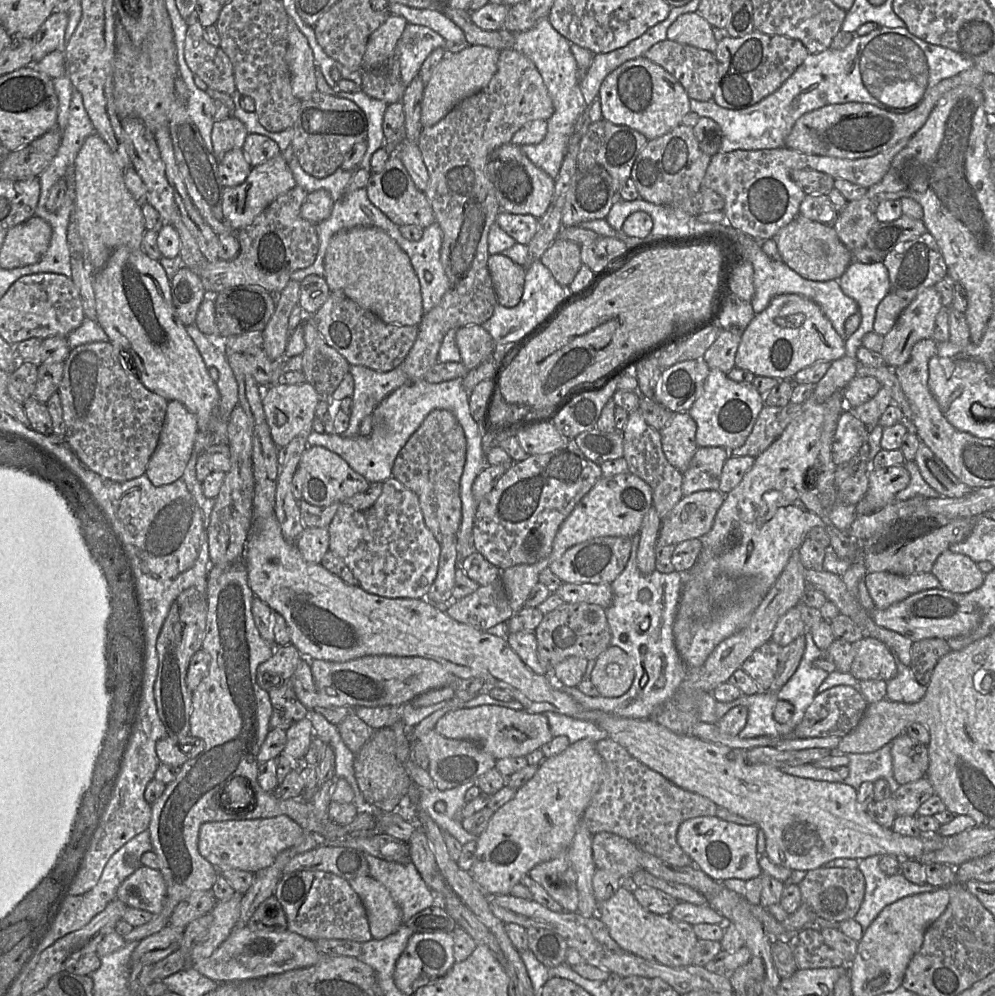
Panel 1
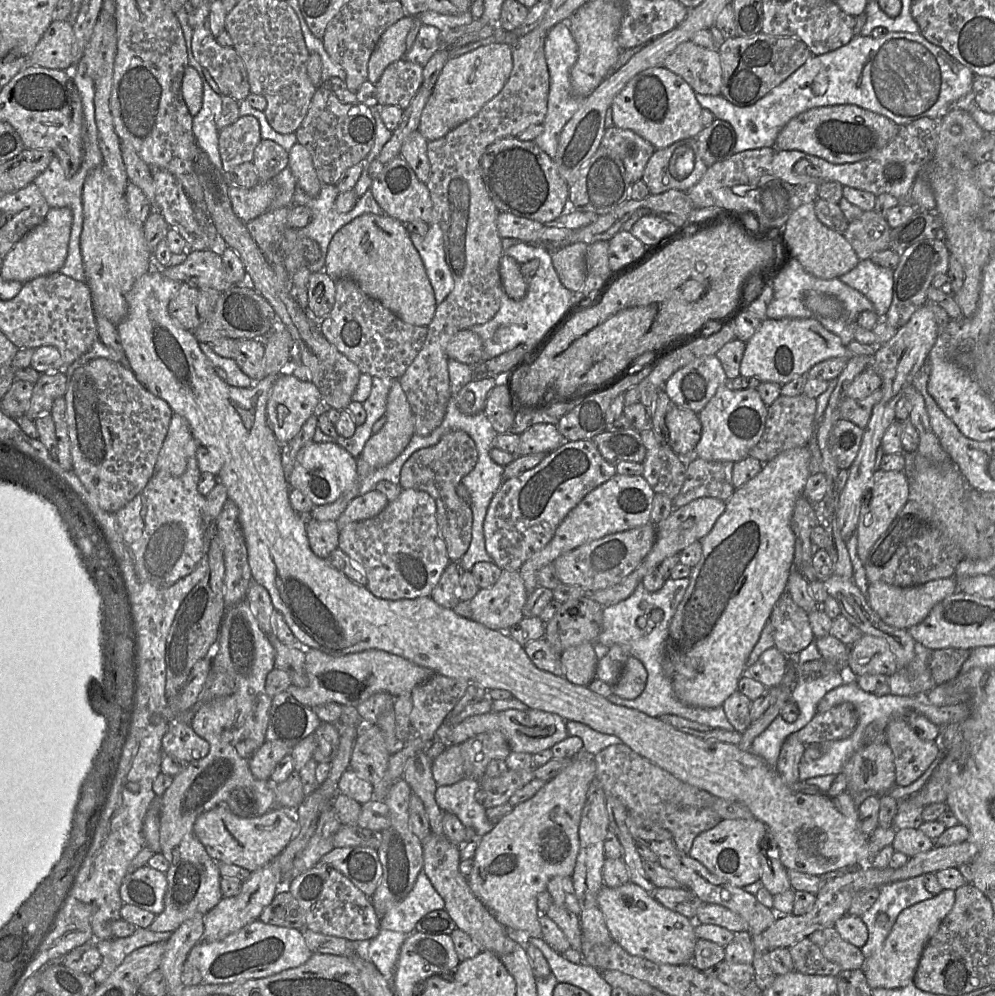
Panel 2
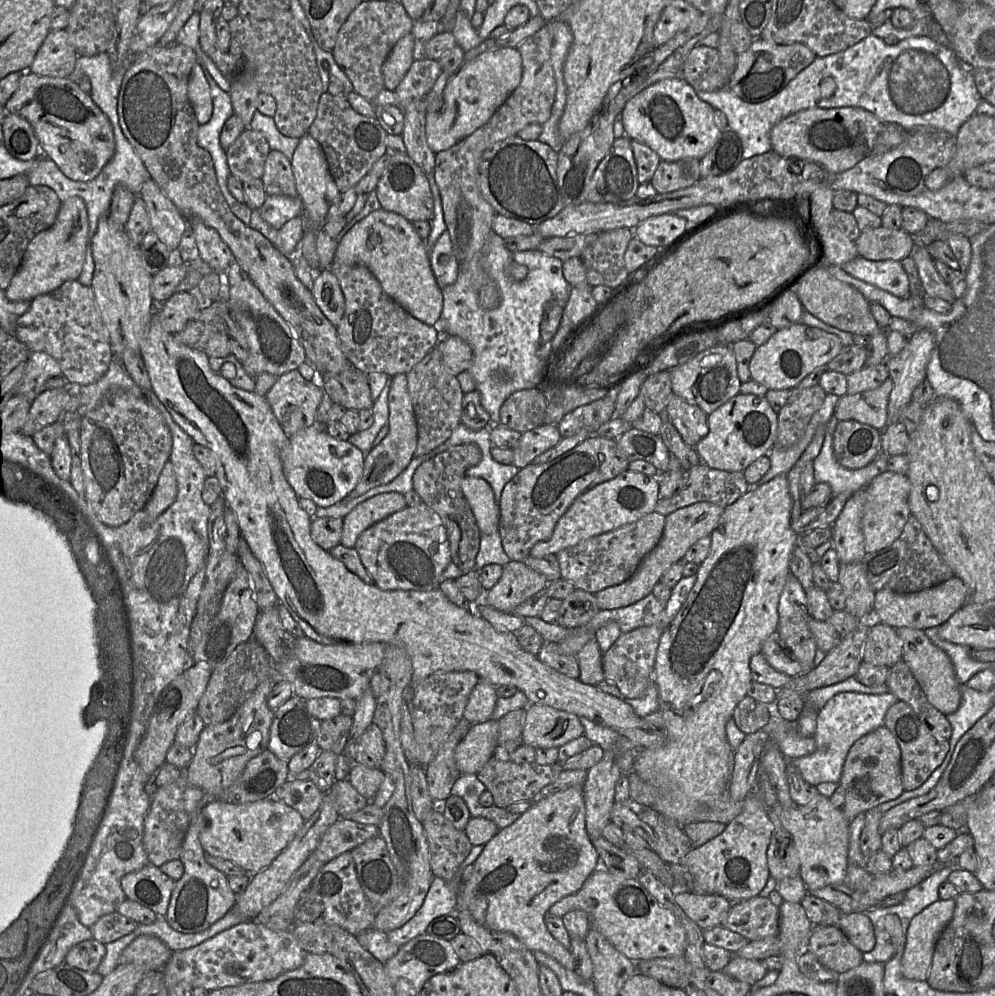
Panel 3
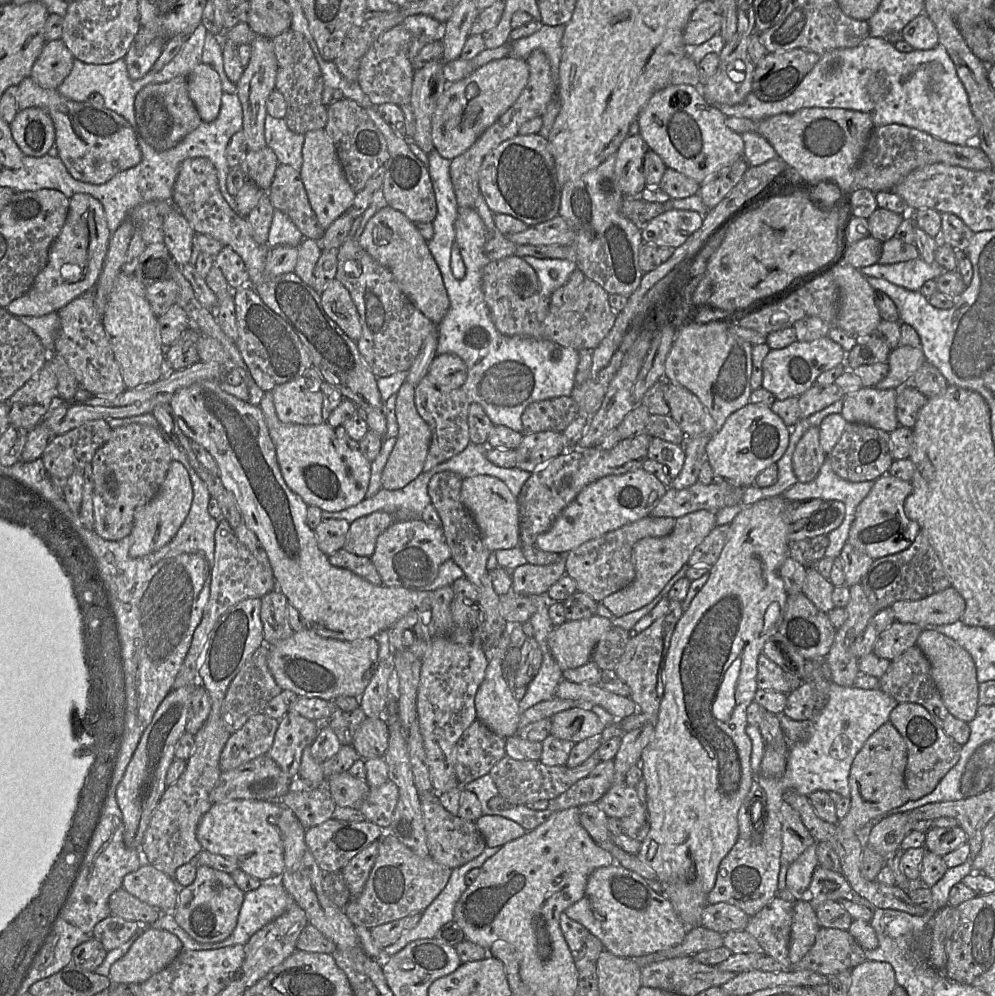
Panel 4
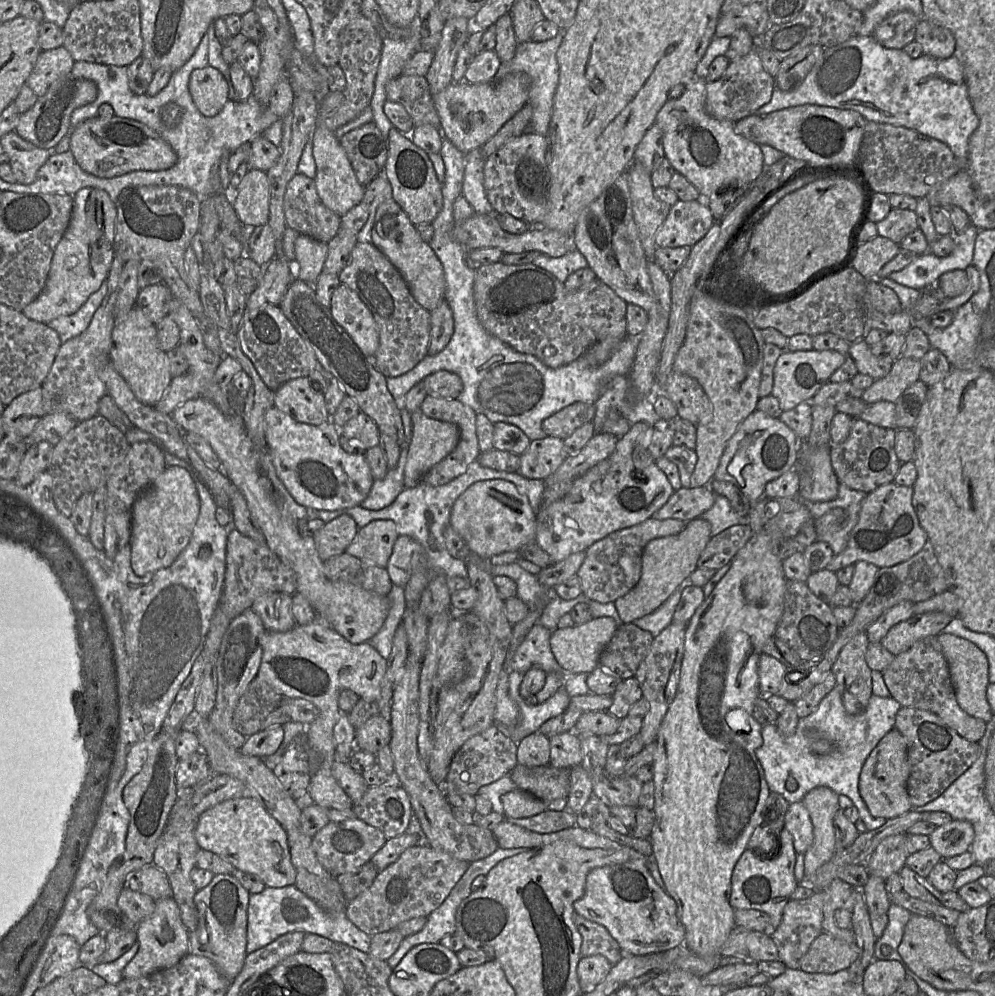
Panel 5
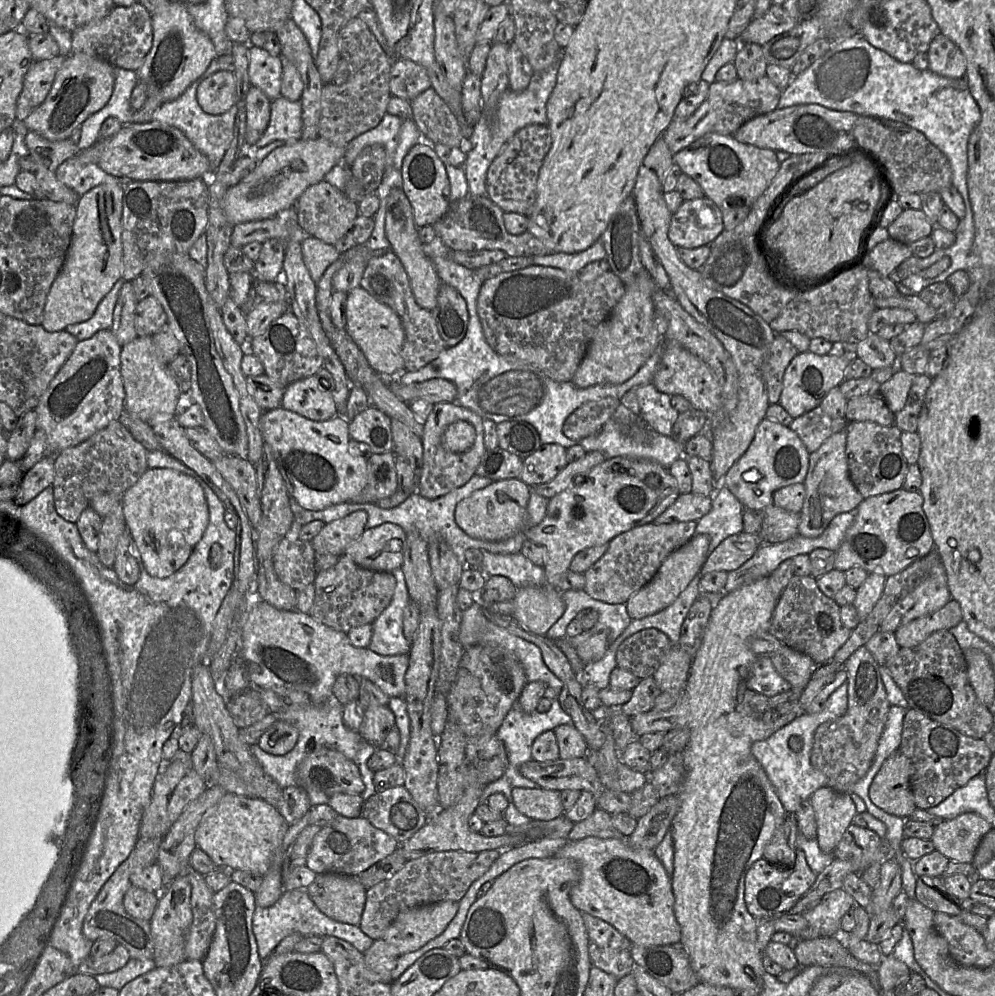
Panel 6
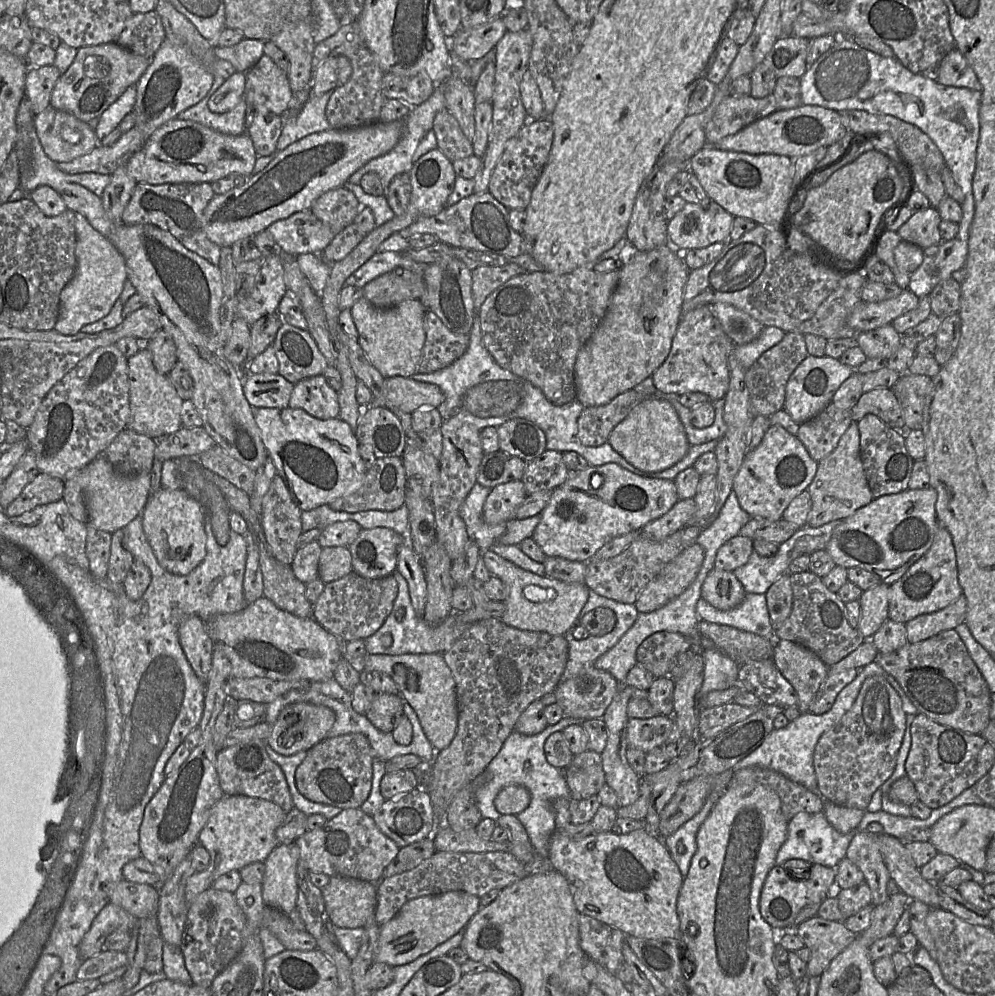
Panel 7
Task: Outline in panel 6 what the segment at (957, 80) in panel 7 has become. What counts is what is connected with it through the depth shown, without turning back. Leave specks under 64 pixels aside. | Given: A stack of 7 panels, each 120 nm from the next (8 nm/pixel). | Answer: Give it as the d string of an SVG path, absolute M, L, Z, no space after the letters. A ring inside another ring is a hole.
M939 33L927 50L929 69L947 78L964 78L966 59L960 48L947 36Z

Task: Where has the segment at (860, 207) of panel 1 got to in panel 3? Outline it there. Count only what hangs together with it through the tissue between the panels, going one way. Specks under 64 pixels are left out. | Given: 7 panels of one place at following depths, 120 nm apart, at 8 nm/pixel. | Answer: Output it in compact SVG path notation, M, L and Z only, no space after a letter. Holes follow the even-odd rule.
M878 228L861 231L854 241L858 255L868 260L897 260L911 256L916 238L903 229Z

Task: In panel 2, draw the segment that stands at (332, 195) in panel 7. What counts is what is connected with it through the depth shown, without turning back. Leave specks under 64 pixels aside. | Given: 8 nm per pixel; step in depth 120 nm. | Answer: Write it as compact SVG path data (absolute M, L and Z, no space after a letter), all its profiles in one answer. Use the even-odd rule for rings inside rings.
M262 139L254 150L253 163L260 181L272 181L288 166L288 152L271 140Z

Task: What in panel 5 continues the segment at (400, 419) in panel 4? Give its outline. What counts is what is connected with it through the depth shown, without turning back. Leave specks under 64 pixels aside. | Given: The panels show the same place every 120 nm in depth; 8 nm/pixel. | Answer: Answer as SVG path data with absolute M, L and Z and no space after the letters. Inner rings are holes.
M421 409L411 413L412 437L404 467L404 486L414 488L429 469L448 456L460 439L459 427L428 418Z

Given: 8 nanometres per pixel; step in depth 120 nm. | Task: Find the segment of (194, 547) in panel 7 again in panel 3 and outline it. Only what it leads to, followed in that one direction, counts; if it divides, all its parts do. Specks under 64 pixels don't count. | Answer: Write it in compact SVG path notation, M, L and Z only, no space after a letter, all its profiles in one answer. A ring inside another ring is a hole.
M167 461L160 473L155 489L143 510L151 519L157 518L175 502L177 491L173 465Z

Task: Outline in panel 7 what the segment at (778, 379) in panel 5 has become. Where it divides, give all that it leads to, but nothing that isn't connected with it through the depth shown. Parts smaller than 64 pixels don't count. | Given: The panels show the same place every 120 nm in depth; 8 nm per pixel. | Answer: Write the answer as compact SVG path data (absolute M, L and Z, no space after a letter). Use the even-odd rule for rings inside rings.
M808 355L789 377L783 410L798 424L812 419L831 403L836 390L854 372L855 369L842 364L838 359Z

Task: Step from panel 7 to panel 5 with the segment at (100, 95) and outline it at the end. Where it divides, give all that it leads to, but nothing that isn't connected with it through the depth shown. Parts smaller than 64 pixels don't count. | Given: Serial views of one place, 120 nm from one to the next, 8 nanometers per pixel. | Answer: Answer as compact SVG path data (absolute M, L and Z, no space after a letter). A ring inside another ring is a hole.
M66 76L53 83L43 97L27 112L19 116L15 132L33 145L52 150L71 131L72 113L87 104L94 102L98 95L97 85L87 79L76 79Z

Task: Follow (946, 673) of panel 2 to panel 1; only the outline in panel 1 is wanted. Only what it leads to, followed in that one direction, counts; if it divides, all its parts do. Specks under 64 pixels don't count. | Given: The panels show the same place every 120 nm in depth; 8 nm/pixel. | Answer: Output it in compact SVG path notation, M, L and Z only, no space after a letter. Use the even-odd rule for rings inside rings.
M928 638L913 642L910 668L916 680L921 685L927 686L938 661L951 650L947 640L942 638Z

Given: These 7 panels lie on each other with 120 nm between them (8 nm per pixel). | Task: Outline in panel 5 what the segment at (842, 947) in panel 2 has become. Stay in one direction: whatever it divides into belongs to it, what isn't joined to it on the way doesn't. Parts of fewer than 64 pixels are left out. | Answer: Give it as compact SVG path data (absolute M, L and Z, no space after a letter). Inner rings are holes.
M822 932L801 958L799 969L808 973L836 973L847 969L858 957L857 945Z

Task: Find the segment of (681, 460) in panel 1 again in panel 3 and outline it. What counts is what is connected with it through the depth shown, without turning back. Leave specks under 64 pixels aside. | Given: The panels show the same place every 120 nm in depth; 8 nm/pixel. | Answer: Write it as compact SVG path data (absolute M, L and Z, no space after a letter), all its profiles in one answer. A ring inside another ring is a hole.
M671 394L665 411L671 424L688 446L695 447L708 434L707 415L698 406Z

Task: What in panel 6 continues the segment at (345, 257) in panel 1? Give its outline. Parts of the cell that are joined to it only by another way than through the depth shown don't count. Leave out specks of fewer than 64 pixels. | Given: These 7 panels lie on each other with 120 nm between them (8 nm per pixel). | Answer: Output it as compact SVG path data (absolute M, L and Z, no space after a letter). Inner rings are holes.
M394 188L386 199L385 234L390 243L390 250L399 258L409 277L411 290L416 303L431 311L437 304L441 280L436 268L424 251L424 245L414 223L413 210L402 188Z

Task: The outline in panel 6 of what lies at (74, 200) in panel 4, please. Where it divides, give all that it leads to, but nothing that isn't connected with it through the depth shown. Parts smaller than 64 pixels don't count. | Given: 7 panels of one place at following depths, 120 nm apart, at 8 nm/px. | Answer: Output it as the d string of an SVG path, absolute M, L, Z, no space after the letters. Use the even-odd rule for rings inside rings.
M105 183L80 196L70 246L44 307L42 323L47 330L64 330L70 324L91 318L100 301L122 278L123 187Z

